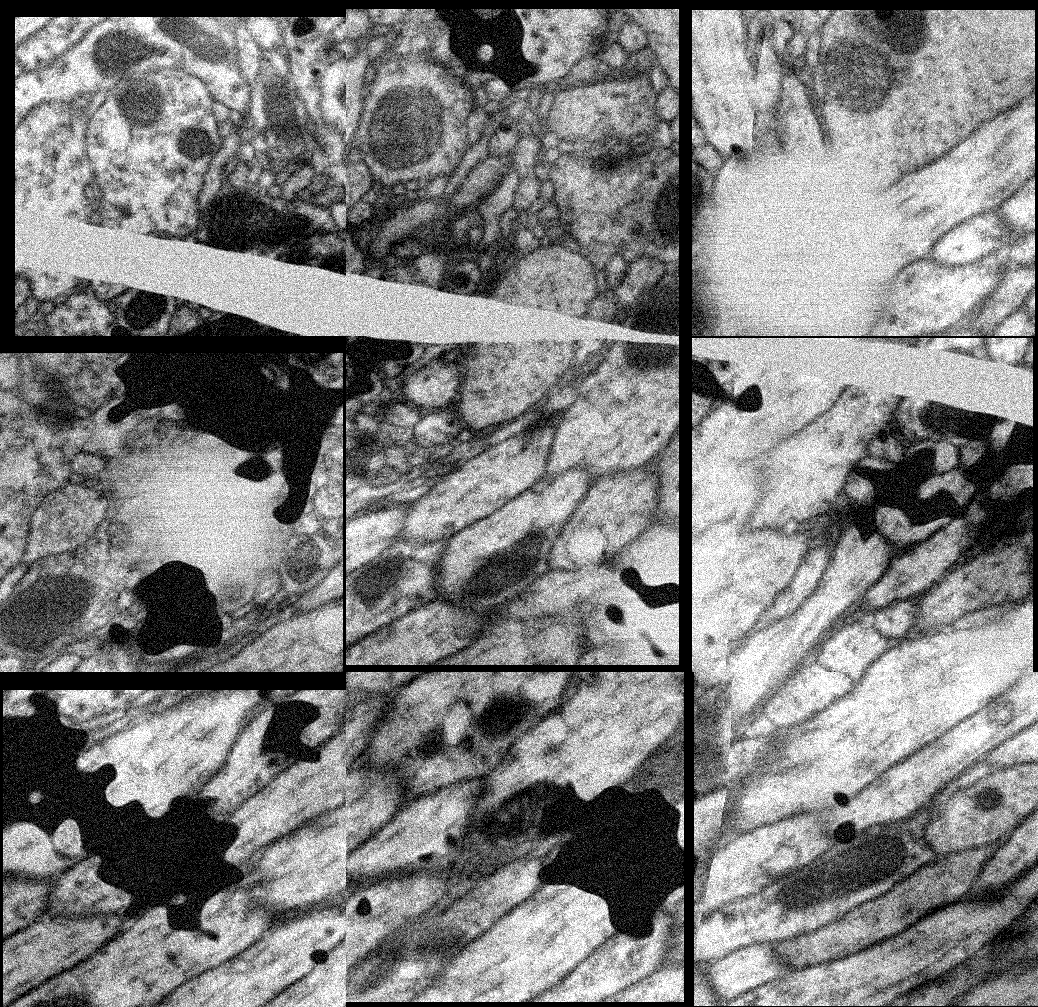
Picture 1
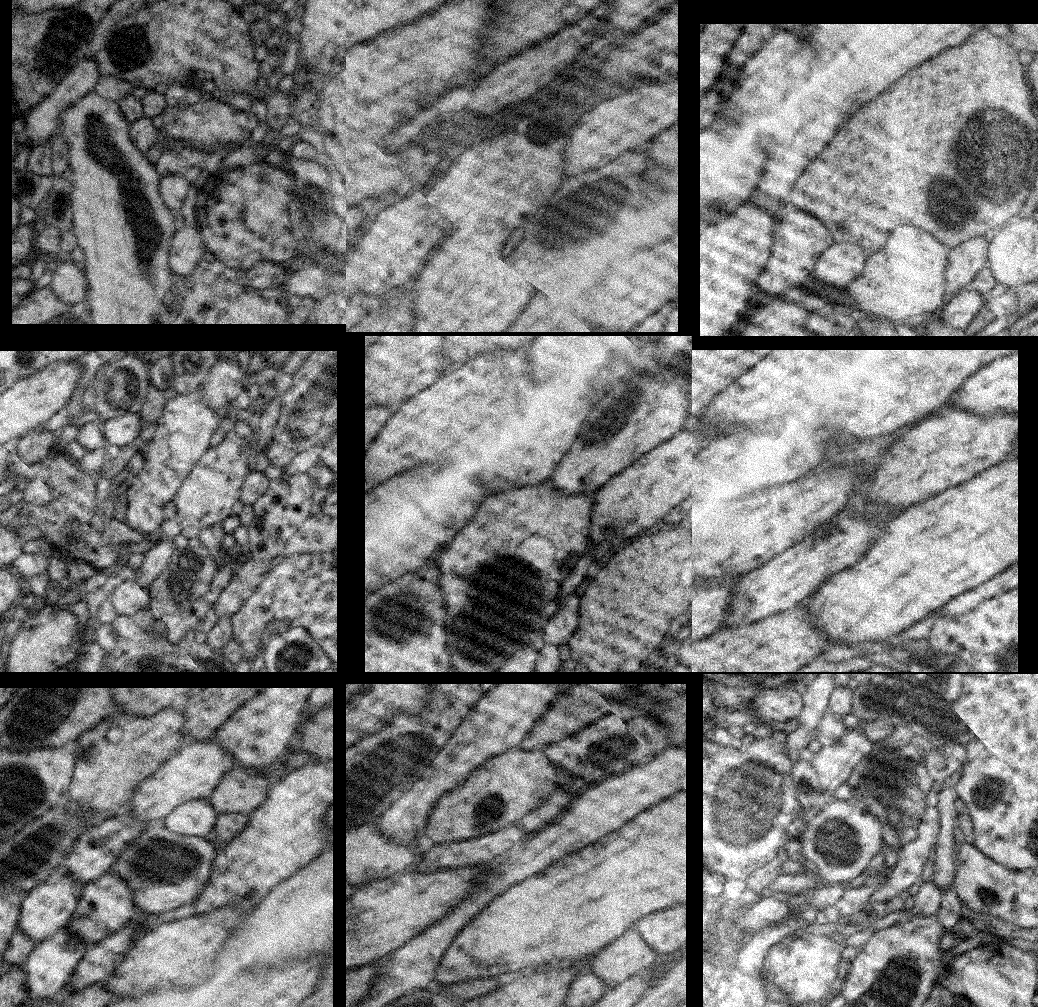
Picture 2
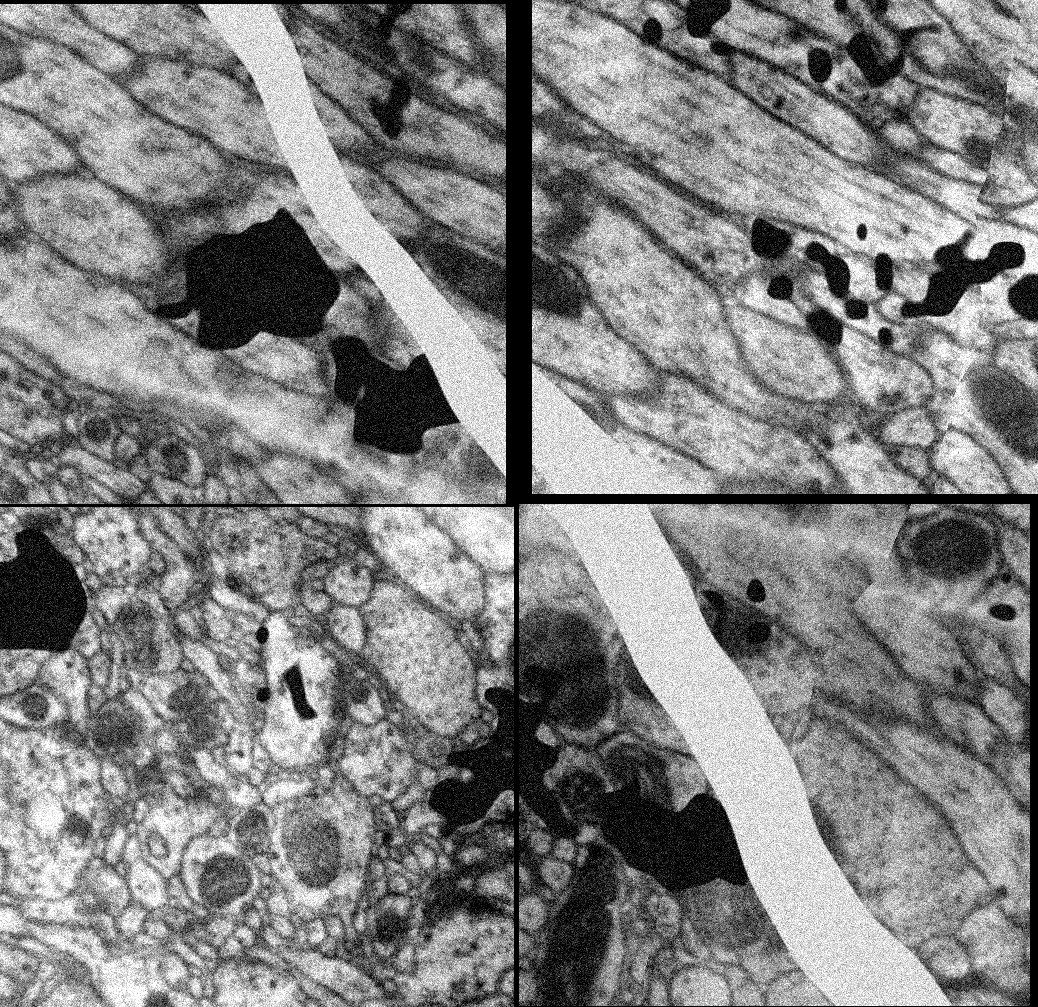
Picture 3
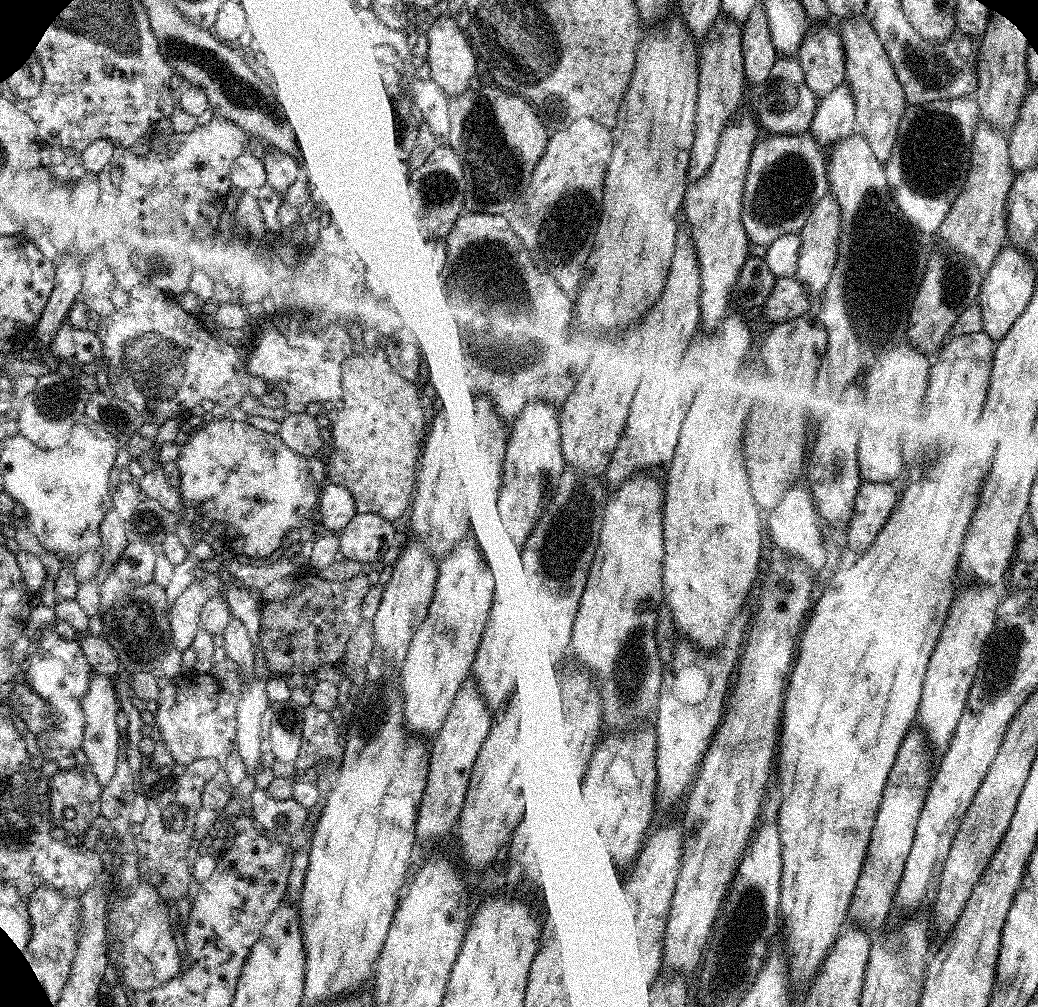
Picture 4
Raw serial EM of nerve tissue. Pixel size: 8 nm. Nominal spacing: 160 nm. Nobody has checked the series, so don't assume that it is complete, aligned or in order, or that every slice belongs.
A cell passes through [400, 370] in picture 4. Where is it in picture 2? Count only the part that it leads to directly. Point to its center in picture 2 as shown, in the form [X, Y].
[564, 620]

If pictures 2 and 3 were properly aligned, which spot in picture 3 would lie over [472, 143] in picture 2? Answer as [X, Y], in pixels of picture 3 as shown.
[613, 183]

